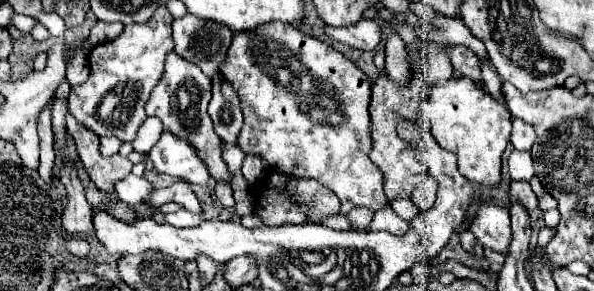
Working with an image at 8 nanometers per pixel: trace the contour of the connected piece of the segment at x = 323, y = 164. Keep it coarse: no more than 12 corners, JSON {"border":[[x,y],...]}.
{"border":[[293,24],[237,32],[237,146],[389,204],[369,78]]}

